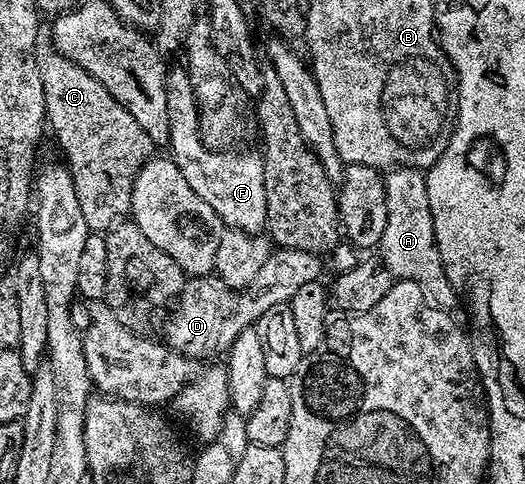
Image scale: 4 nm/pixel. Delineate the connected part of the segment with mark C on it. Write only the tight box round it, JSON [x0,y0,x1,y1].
[35,24,153,231]

